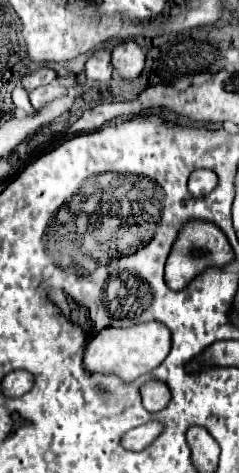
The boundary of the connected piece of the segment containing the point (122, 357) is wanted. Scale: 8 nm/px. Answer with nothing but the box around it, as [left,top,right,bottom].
[85,322,171,382]

